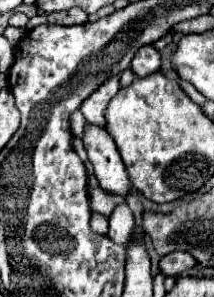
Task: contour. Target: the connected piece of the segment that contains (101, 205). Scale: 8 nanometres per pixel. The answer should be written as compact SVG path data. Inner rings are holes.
M92 190L90 192L90 206L94 212L110 218L112 210L116 204L122 204L122 198L120 196L114 196L114 194L108 194L104 190Z

